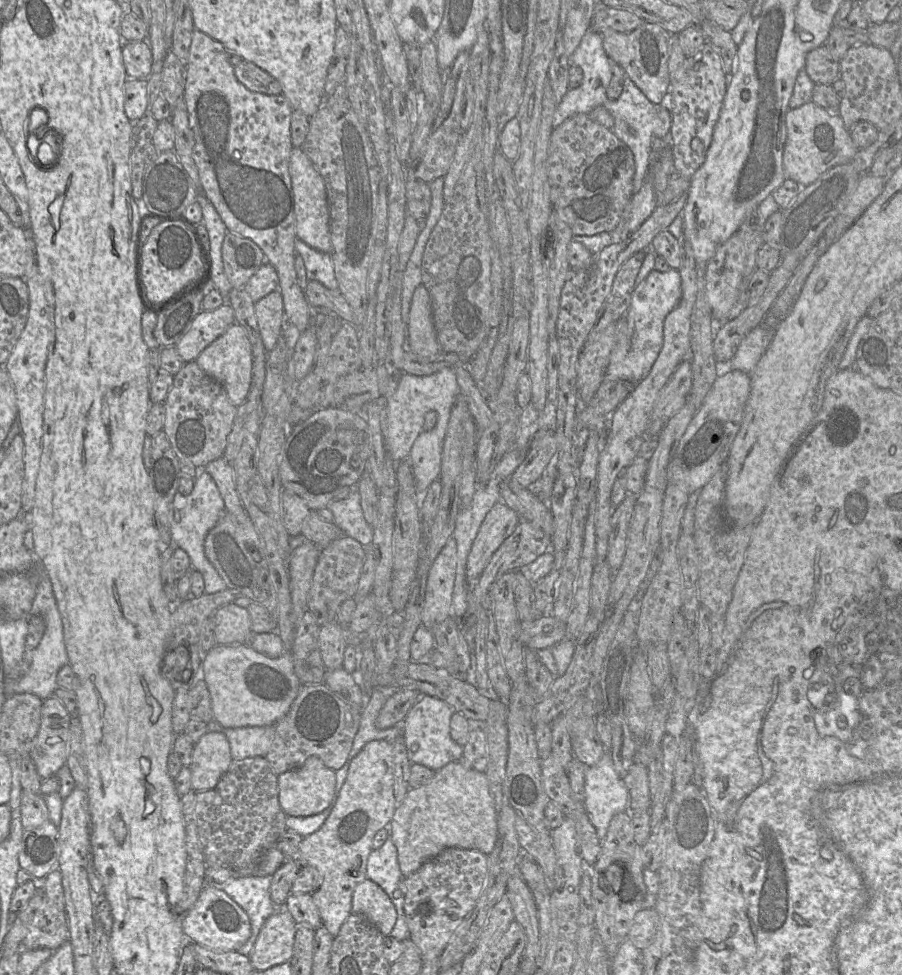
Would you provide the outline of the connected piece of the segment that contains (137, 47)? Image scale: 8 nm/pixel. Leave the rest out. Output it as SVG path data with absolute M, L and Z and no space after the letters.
M147 38L127 42L122 49L122 62L127 78L148 79L152 74L153 56Z

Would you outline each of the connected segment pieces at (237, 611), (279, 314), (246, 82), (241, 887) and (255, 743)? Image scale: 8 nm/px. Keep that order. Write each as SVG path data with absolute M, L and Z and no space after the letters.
M229 603L214 613L214 633L217 645L244 644L251 633L251 618L247 609Z
M275 290L257 301L255 314L264 347L269 352L276 346L286 322L281 292Z
M252 62L234 66L236 78L250 91L267 95L281 95L282 87L277 79Z
M248 875L233 877L227 882L219 885L221 889L228 894L248 915L251 924L251 936L246 943L238 949L242 955L250 956L256 943L258 934L266 920L275 912L283 910L278 908L270 897L271 876Z
M212 720L207 723L207 730L225 734L230 744L232 760L242 760L265 757L274 740L275 726L224 728Z

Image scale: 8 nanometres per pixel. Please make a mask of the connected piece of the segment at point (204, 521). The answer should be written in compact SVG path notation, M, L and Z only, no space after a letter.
M200 469L198 475L194 478L192 492L186 496L177 492L168 514L171 541L175 547L181 548L187 553L192 568L202 574L205 594L214 594L227 589L225 582L206 557L204 550L204 541L207 534L225 512L225 504L216 483L209 473Z

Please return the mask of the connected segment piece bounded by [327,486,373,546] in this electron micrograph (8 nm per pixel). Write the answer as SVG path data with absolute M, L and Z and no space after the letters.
M354 486L351 494L341 500L331 501L327 508L333 513L333 522L342 533L358 541L363 546L372 544L372 527L363 515L360 494Z

